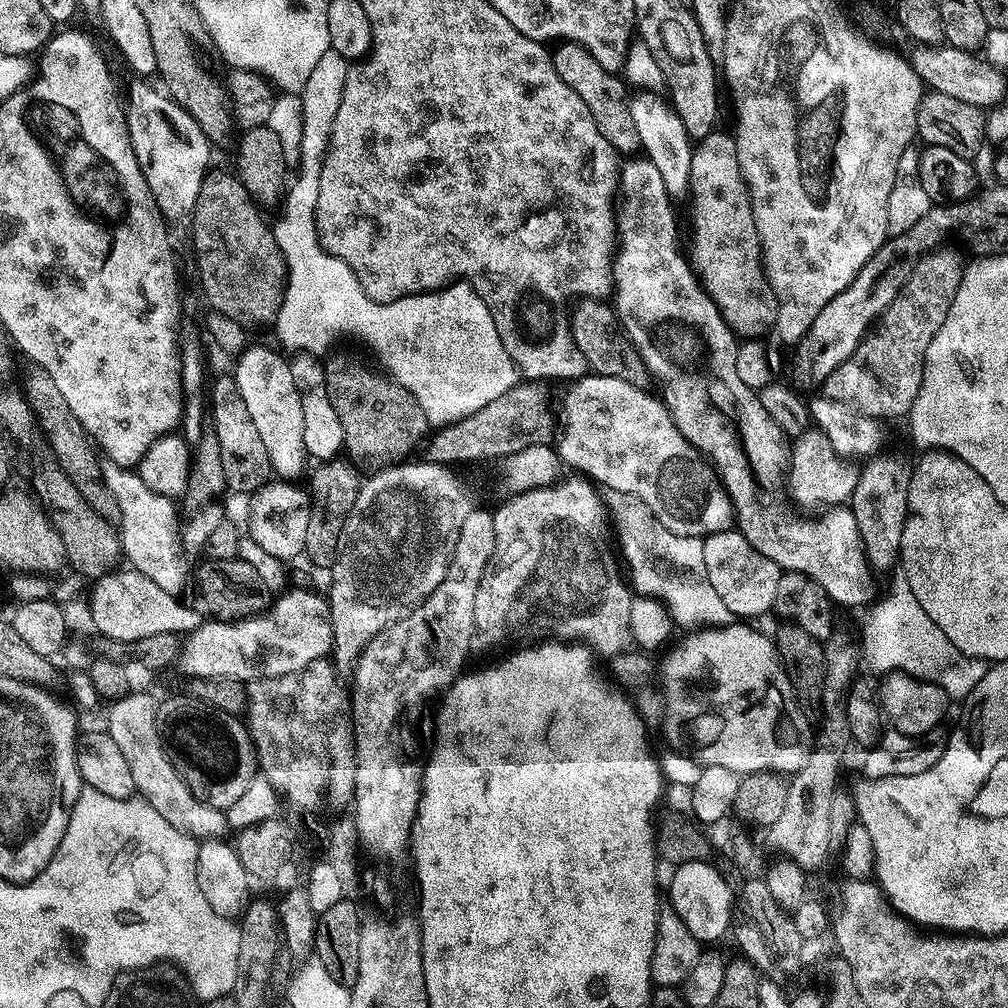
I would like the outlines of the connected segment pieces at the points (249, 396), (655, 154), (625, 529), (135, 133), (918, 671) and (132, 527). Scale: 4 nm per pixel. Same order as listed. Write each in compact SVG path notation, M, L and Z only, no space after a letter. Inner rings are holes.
M248 346L235 361L236 389L250 410L250 418L258 434L266 442L266 454L270 454L270 466L281 481L292 482L310 464L306 442L302 442L302 398L298 386L294 386L291 363L279 356L275 347L253 348Z
M639 93L629 103L629 112L638 130L640 144L645 157L658 166L658 174L662 174L662 183L673 201L689 195L690 186L690 158L694 147L692 137L682 125L682 120L671 108L671 105L657 93Z
M606 487L601 489L600 497L628 558L633 591L666 604L673 623L684 627L684 630L703 627L708 621L711 625L719 625L720 618L723 619L726 613L724 603L718 594L714 594L714 586L710 586L706 574L703 539L674 534L658 521L654 512L637 495Z
M136 82L125 105L131 146L161 215L171 223L187 221L196 206L205 174L210 170L212 142L192 115L163 91Z
M896 574L892 580L892 593L867 605L864 616L864 636L862 635L862 660L879 674L894 671L905 672L908 676L916 676L930 684L938 685L953 701L967 701L971 697L974 686L982 682L988 673L989 661L979 660L973 656L962 654L942 630L918 606L918 598L910 590L906 578Z
M111 462L101 463L102 478L120 507L118 531L122 556L133 569L146 575L151 582L179 597L188 584L187 555L181 549L181 515L173 497L154 494L146 482L132 470Z

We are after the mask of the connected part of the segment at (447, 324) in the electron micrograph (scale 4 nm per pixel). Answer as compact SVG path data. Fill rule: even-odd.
M329 50L326 54L322 54L322 58L318 58L318 62L314 66L314 71L310 73L310 78L306 78L304 88L298 95L302 102L302 144L301 144L301 160L298 168L300 177L296 181L291 181L290 187L287 189L286 195L282 201L282 209L284 208L284 217L277 224L271 225L274 238L278 242L278 246L282 250L285 260L288 262L288 286L284 290L284 301L278 310L274 321L274 329L276 328L276 336L280 339L279 347L296 348L292 350L301 350L306 354L321 354L336 340L336 332L340 336L353 336L356 340L361 340L370 351L376 355L376 360L381 369L392 379L410 390L410 394L414 394L414 398L418 398L418 406L422 406L422 414L426 414L429 425L443 426L445 424L454 424L466 418L470 414L474 414L478 410L482 410L482 406L490 406L490 402L494 402L494 398L502 398L502 394L506 394L506 390L510 390L518 383L518 369L516 363L510 358L510 354L506 354L506 346L502 346L502 338L498 338L498 326L494 326L494 318L490 314L490 310L486 306L486 302L482 302L480 295L472 289L472 285L467 282L457 282L449 284L446 288L441 288L434 292L417 292L403 296L399 304L393 304L391 307L379 307L378 302L374 302L364 293L362 286L358 282L358 278L354 274L354 270L350 270L350 266L346 266L346 262L342 262L342 258L332 256L320 244L319 238L316 237L316 203L318 202L318 182L320 181L320 166L324 162L324 154L330 148L330 137L332 134L332 123L338 114L338 106L342 106L342 90L346 86L346 74L348 73L349 61L342 54Z

